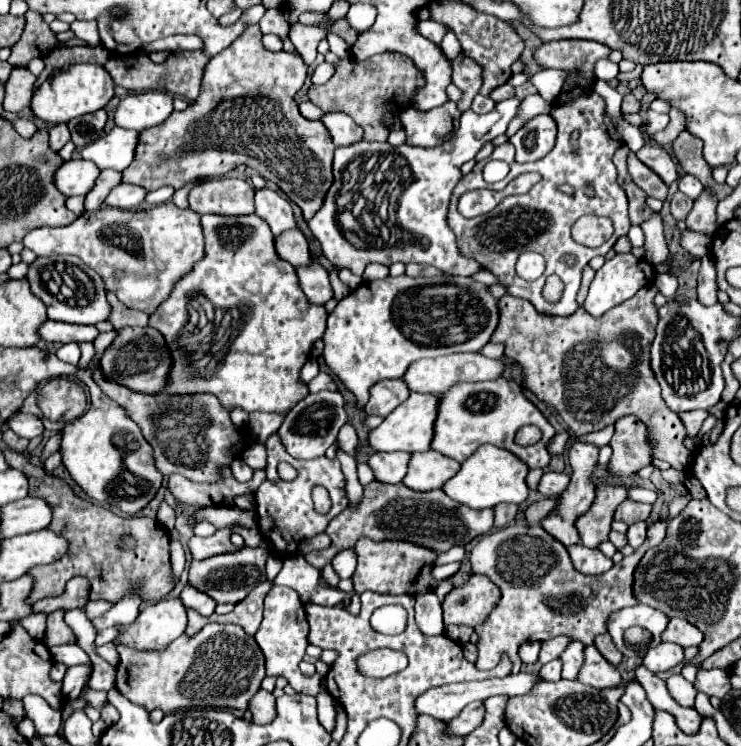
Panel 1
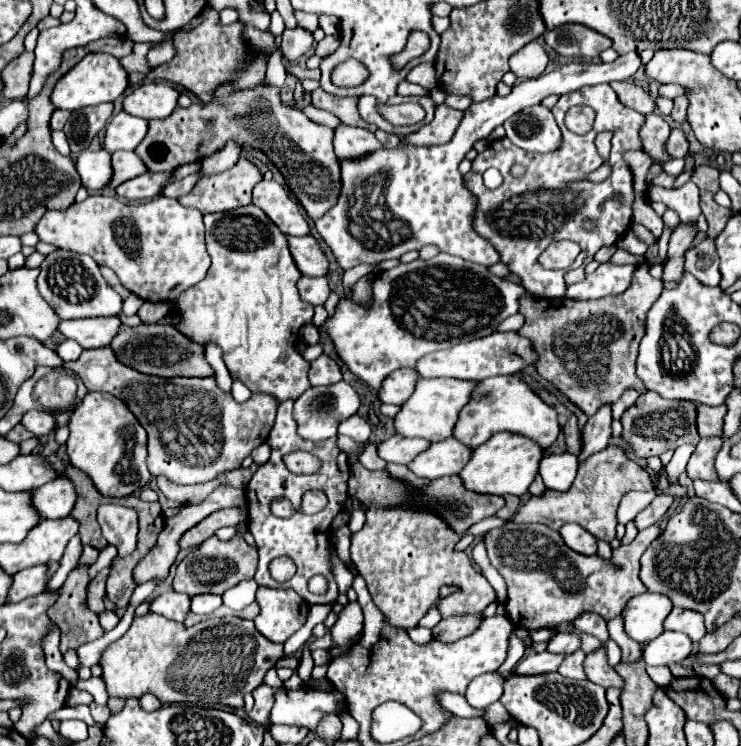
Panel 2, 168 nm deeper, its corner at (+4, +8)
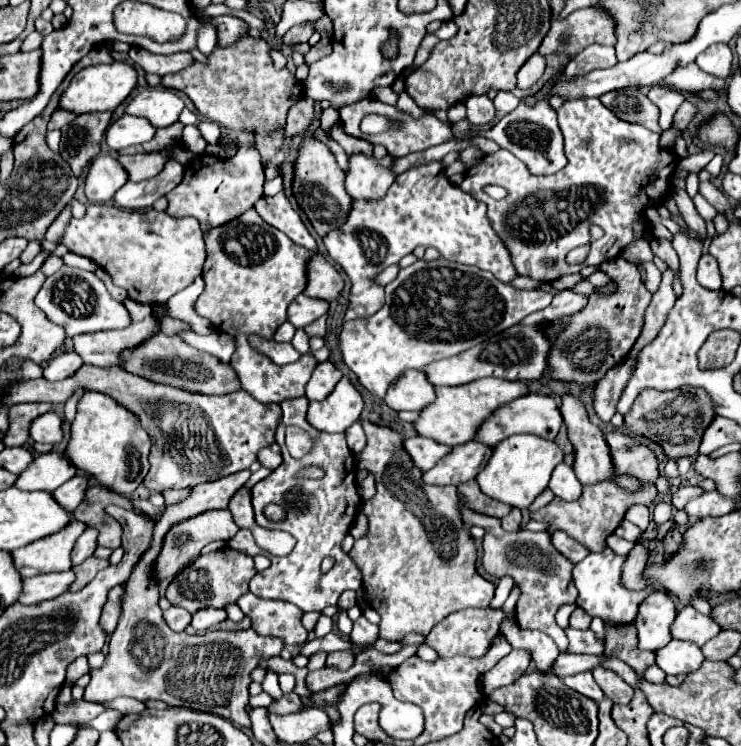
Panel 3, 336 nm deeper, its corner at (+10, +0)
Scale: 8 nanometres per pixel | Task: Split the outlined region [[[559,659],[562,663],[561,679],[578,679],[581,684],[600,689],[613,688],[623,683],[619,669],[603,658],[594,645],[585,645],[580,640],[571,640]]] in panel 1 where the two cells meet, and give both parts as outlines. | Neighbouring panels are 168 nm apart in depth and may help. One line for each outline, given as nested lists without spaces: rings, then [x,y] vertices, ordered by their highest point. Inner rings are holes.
[[[571,640],[563,650],[559,657],[562,663],[561,679],[577,679],[579,668],[584,661],[584,647],[585,644],[582,644],[580,640]]]
[[[585,645],[584,661],[577,675],[578,682],[594,688],[613,688],[623,683],[619,669],[601,656],[594,645]]]

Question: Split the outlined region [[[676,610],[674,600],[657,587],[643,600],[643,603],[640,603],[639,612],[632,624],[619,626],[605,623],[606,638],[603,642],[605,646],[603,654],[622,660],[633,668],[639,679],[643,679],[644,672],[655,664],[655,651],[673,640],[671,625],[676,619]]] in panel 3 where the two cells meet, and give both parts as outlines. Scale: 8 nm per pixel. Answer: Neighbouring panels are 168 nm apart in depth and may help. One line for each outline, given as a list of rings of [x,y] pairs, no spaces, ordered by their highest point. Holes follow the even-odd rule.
[[[658,587],[640,603],[635,624],[638,649],[655,652],[666,646],[671,636],[671,625],[677,615],[674,600]]]
[[[605,623],[606,638],[604,653],[622,660],[643,679],[644,672],[655,664],[655,652],[638,649],[638,639],[635,624],[625,626]]]

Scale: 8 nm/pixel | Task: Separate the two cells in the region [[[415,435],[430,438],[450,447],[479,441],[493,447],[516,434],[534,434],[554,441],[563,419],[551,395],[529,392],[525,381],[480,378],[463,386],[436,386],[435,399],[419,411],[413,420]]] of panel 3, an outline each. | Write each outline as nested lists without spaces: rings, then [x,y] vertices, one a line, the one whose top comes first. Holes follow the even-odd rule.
[[[480,378],[463,386],[436,386],[435,399],[419,411],[413,420],[415,435],[430,438],[439,444],[450,447],[473,441],[475,432],[483,424],[483,420],[493,414],[501,404],[507,404],[516,397],[529,393],[525,381],[510,381],[501,378]]]
[[[529,392],[525,396],[516,397],[515,400],[511,400],[507,404],[501,404],[499,408],[495,409],[493,414],[484,419],[483,424],[476,430],[473,441],[493,447],[504,441],[504,438],[516,434],[534,434],[544,440],[554,441],[560,427],[563,426],[560,410],[551,395]]]

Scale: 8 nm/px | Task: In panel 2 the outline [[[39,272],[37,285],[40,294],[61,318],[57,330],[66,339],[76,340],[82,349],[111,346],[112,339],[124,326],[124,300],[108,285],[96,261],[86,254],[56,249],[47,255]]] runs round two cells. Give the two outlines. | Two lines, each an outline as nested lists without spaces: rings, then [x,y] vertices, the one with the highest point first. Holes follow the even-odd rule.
[[[56,249],[40,265],[37,279],[42,298],[50,304],[61,320],[122,316],[124,300],[108,285],[96,261],[86,254]]]
[[[122,316],[61,320],[58,329],[66,339],[76,340],[82,349],[111,346],[112,339],[124,326]]]

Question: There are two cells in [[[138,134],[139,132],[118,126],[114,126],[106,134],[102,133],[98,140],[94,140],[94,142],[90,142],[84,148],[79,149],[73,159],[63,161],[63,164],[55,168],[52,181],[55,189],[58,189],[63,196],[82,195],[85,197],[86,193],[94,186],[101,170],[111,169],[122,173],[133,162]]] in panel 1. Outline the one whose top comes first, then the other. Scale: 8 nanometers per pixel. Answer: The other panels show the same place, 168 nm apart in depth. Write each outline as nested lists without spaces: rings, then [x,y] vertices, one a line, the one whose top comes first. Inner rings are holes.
[[[114,126],[110,132],[102,133],[98,140],[94,140],[94,142],[90,142],[84,148],[79,149],[77,156],[96,164],[100,170],[111,169],[122,173],[133,162],[138,134],[139,132]]]
[[[76,155],[55,168],[52,182],[55,189],[58,189],[63,196],[82,195],[85,197],[94,186],[100,172],[96,164]]]

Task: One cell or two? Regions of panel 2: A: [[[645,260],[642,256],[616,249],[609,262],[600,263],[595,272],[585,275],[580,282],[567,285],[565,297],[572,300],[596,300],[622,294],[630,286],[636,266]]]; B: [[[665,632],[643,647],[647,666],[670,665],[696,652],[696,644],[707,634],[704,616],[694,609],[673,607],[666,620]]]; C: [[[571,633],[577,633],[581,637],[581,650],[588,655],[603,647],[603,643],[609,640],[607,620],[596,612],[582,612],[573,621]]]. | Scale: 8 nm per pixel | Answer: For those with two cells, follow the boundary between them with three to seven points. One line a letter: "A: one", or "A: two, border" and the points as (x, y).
A: two, border (608, 262), (615, 264), (630, 263), (635, 266)
B: two, border (665, 631), (681, 631), (696, 643)
C: two, border (574, 627), (587, 634), (594, 635), (602, 643)

